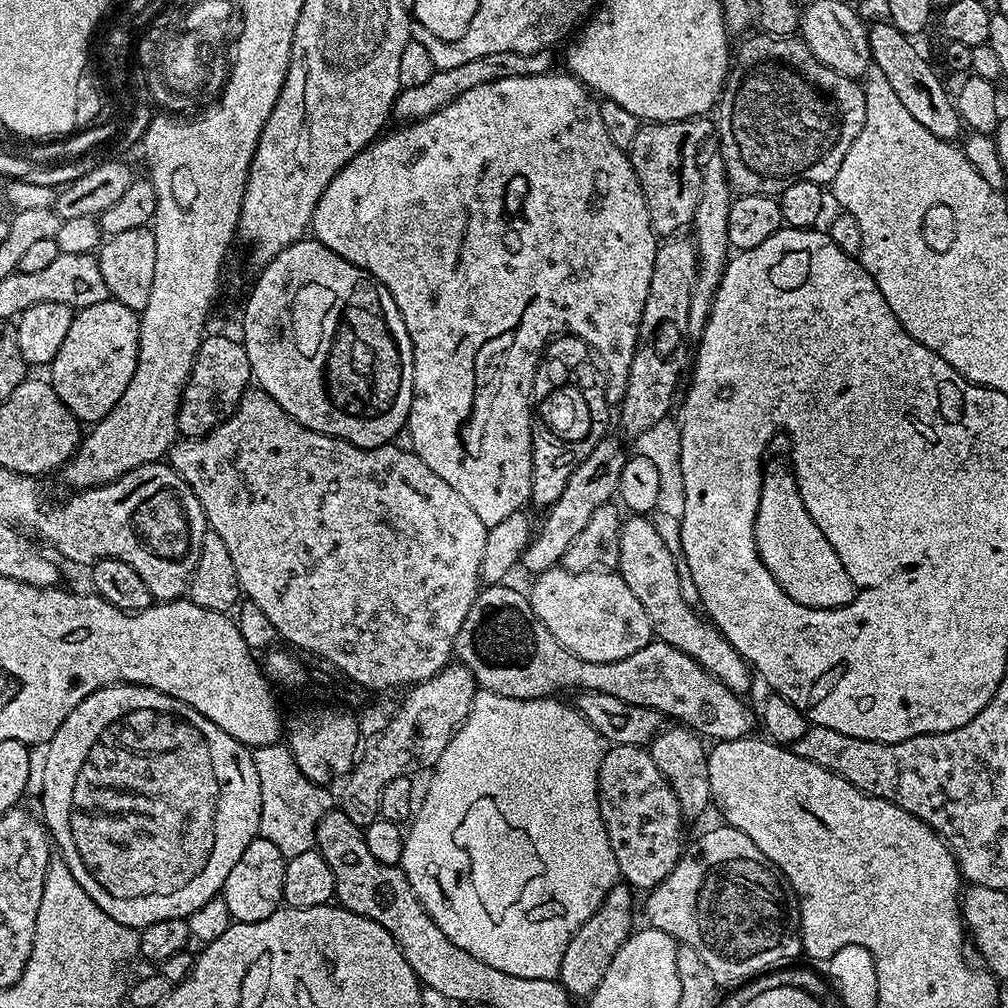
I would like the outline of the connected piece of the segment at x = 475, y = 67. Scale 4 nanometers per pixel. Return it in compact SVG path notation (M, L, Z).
M547 48L534 54L514 54L514 50L505 50L498 54L485 54L482 58L473 58L471 62L466 62L462 66L454 66L454 70L438 70L422 86L401 88L396 105L392 107L392 116L400 119L400 122L421 120L446 106L451 100L458 99L466 90L474 90L474 86L479 84L502 78L549 75L553 71L552 54Z

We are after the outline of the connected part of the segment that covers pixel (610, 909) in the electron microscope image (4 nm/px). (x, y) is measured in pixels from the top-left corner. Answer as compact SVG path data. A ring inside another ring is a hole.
M618 882L608 891L606 898L594 910L586 922L570 938L566 946L566 954L562 954L559 981L567 990L569 997L587 998L594 990L598 990L598 982L602 982L602 974L606 974L610 962L614 962L614 954L628 941L634 931L632 925L632 895L633 889L624 882Z

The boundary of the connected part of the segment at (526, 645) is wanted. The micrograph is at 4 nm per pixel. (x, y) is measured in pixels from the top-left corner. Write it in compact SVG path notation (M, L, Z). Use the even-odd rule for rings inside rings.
M507 583L481 587L470 610L466 610L466 618L462 618L462 626L458 630L455 659L464 664L466 670L470 670L479 687L494 694L502 694L506 698L523 700L552 698L557 694L564 694L560 692L611 694L613 698L622 698L622 702L634 702L634 706L650 706L650 710L659 712L661 717L673 716L676 719L673 721L712 742L741 740L753 731L754 712L740 701L743 699L737 693L722 686L718 678L714 678L702 665L694 662L690 654L682 654L682 650L653 638L646 646L642 646L642 650L630 654L630 658L618 658L618 662L586 662L570 654L570 650L558 643L554 634L546 630L546 626L542 626L523 591L520 593L518 589L508 587Z

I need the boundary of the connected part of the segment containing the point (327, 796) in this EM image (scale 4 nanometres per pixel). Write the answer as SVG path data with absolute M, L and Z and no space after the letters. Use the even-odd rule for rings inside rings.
M277 742L270 746L251 749L258 770L258 782L262 790L262 814L260 815L260 836L274 842L286 858L306 854L316 848L318 822L325 814L333 811L334 796L323 784L316 784L294 762L294 754L287 743Z

